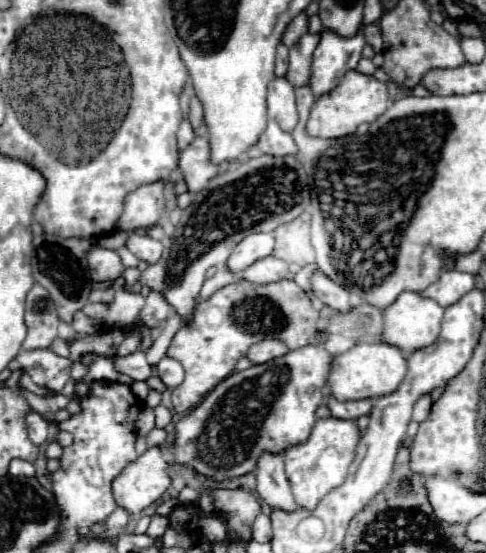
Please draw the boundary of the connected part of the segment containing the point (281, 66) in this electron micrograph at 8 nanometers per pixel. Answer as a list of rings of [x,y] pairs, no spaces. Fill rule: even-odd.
[[[278,45],[278,53],[276,53],[276,77],[284,77],[288,69],[288,47],[286,45]]]

